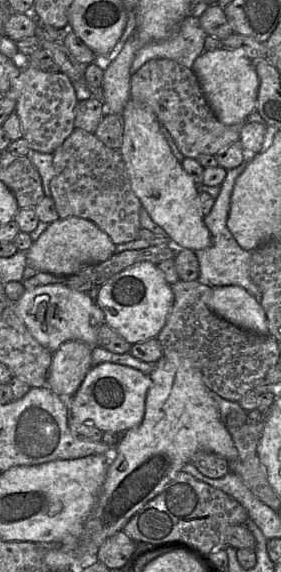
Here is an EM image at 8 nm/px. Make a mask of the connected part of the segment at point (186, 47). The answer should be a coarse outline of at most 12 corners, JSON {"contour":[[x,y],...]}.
{"contour":[[188,16],[169,37],[137,52],[131,74],[171,59],[192,69],[206,51],[199,18]]}

